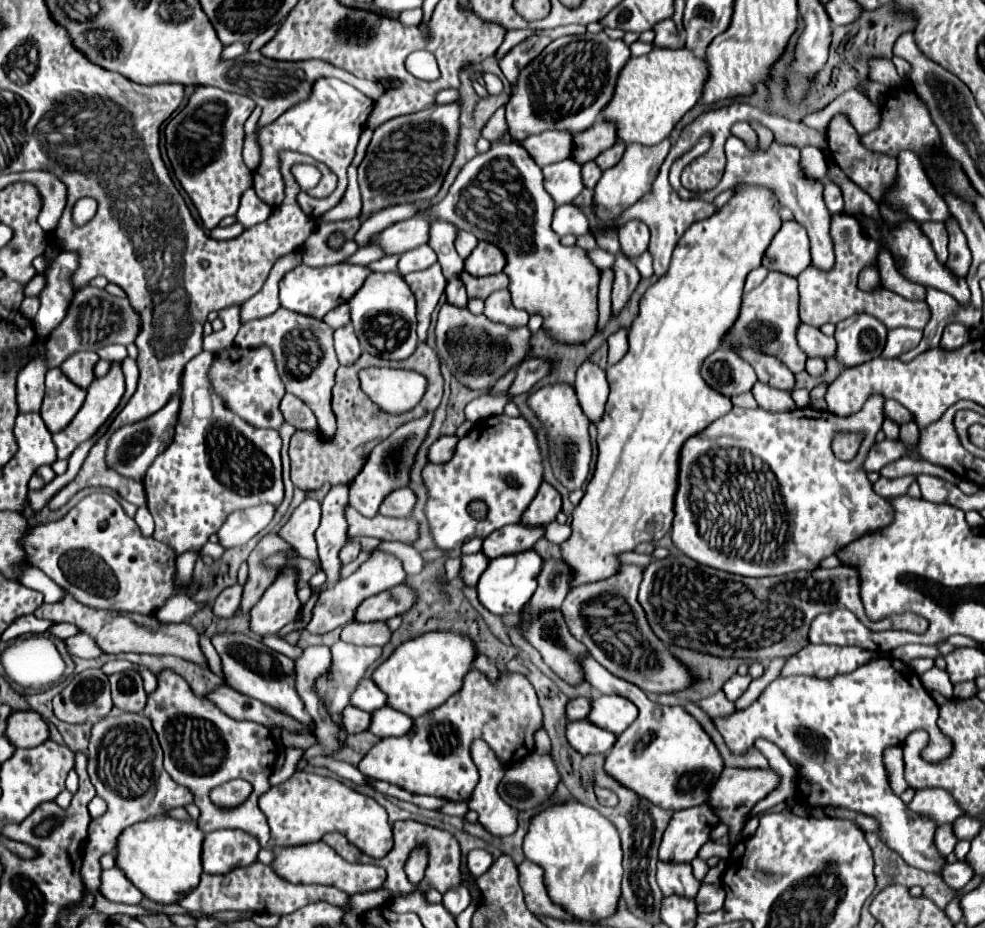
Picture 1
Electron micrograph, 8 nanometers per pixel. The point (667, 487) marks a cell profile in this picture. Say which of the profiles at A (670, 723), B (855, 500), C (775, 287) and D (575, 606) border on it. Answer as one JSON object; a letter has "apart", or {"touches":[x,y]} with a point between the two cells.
{"A":"apart","B":{"touches":[679,464]},"C":{"touches":[735,319]},"D":{"touches":[598,579]}}

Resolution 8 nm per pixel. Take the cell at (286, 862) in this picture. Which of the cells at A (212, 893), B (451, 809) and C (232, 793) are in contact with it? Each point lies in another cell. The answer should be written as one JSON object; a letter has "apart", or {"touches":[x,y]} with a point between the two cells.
{"A":{"touches":[307,883]},"B":"apart","C":"apart"}

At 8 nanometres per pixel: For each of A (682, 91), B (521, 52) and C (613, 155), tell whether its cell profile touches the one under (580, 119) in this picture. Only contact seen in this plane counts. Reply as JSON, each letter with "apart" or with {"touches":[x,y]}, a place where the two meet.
{"A":{"touches":[614,87]},"B":{"touches":[530,61]},"C":"apart"}

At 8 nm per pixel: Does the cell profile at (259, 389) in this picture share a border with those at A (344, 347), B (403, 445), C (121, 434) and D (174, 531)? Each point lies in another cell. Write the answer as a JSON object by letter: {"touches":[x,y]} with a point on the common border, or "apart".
{"A":"apart","B":"apart","C":"apart","D":{"touches":[241,418]}}

